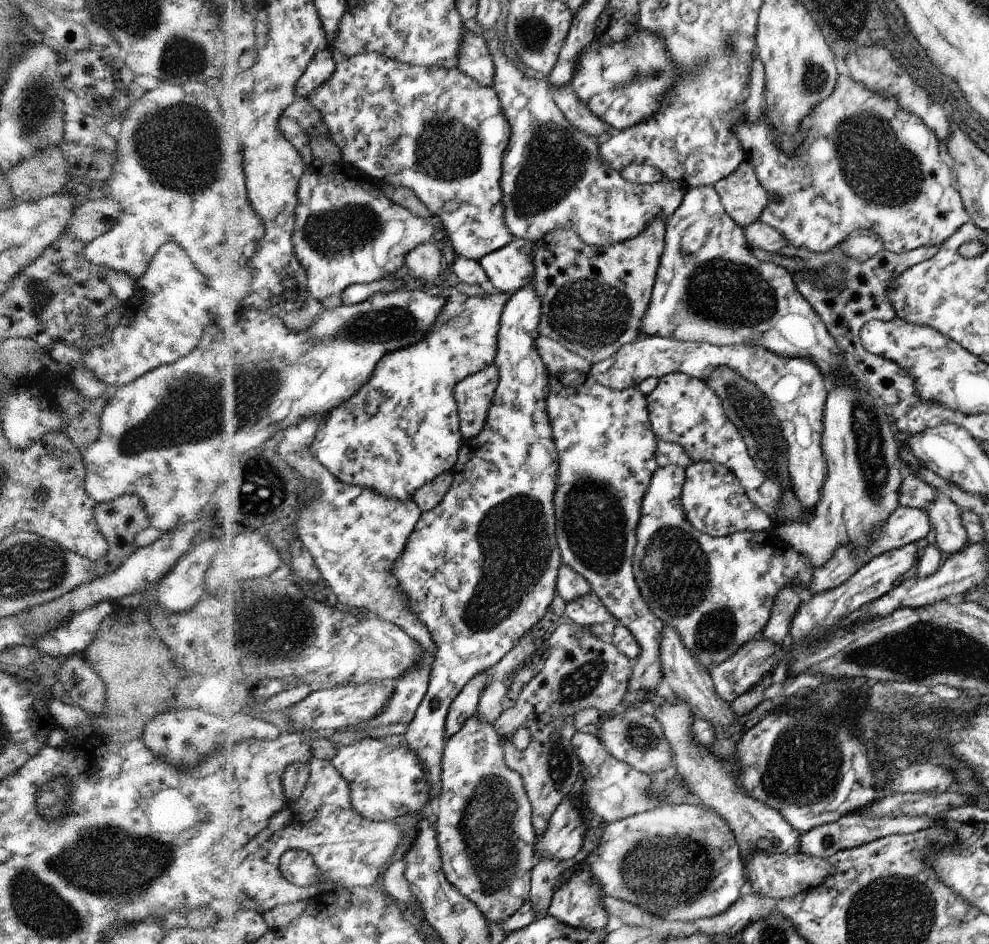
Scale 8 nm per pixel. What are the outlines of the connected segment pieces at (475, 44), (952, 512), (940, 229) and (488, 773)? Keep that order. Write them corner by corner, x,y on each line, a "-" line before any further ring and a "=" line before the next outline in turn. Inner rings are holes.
471,31
467,33
467,38
461,49
459,68
476,80
477,84
484,87
493,85
495,65
484,37
477,36
=
937,492
935,500
926,512
932,528
930,541
934,542
941,552
952,555
960,551
965,545
970,544
967,542
967,532
962,522
962,510
950,497
=
841,76
839,86
832,96
825,99
804,120
801,131
805,137
805,142
794,157
787,156
776,147
775,140
778,139
779,133
776,133
776,130
765,122
764,116
758,123
750,123
744,116
738,123
735,123
733,129
743,144
747,154
746,157
754,165
760,186
768,193
768,204
762,210
758,221
776,230
783,237
783,240
786,240
786,243
794,249
805,249
812,253
824,253
838,246
848,236
860,230
872,228
876,233
876,237
883,243
884,249
892,253
901,254
919,247
942,245
947,239
951,239
971,218
961,200
960,194
952,186
952,172
950,172
952,159
941,150
940,142
935,139
935,133
931,132
919,117
901,110
894,96
890,99
884,99
882,96
872,93
870,89
865,88
861,83
855,82
850,76
=
473,715
464,729
447,740
443,759
443,790
437,800
440,811
440,844
444,848
444,870
448,879
465,896
475,902
490,924
511,919
531,899
531,872
536,859
534,818
521,774
508,766
505,749
493,724
484,723

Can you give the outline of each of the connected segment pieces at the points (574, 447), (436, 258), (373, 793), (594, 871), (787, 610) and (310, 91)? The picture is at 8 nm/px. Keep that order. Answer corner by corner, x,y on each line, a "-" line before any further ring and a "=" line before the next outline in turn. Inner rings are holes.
567,371
549,376
546,412
548,421
552,420
551,436
556,436
555,450
560,452
560,492
556,492
555,524
560,524
559,550
564,552
564,565
580,574
590,584
591,591
618,618
618,623
636,636
641,654
633,662
628,700
633,707
647,707
643,700
650,693
661,690
663,683
659,641
665,626
640,593
633,566
643,499
659,467
658,438
651,428
647,398
638,387
618,391
605,388
590,374
=
438,243
422,244
416,248
407,259
407,265
414,271
417,278
436,282
438,277
448,272
443,250
438,248
=
365,737
356,740
354,744
345,745
340,742
335,744
336,754
330,760
336,766
336,770
342,774
353,788
353,801
355,808
372,821
396,820
406,814
418,814
426,810
426,806
434,805
433,785
424,762
419,753
408,746
392,746
386,740
378,737
=
698,801
662,804
608,824
599,848
584,861
570,866
561,875
560,886
573,876
578,864
587,866
605,896
631,903
660,919
686,923
726,913
741,898
740,889
747,882
746,866
739,844
735,841
735,833
724,818
=
787,587
780,593
780,596
776,598
771,621
762,633
765,639
774,641
777,645
789,641
791,621
807,596
806,593
804,587
=
332,50
321,51
310,64
297,85
297,98
311,98
315,91
325,86
337,74
338,64

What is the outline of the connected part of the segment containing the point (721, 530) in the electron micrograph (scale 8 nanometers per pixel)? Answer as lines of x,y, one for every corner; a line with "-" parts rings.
715,461
692,463
687,469
687,483
682,493
683,508
687,512
687,520
699,532
712,537
726,537
736,533
771,530
771,518
758,509
744,493
739,478
726,465

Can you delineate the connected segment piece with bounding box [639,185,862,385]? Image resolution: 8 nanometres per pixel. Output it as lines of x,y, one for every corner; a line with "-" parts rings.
712,185
688,189
680,207
666,222
666,243
659,261
658,278
640,333
712,345
761,344
763,348
784,357
808,357
819,366
824,377
830,378
830,382
833,374
840,371
847,374
847,385
862,384
860,378
848,372
848,356
837,348
814,306
799,292
794,274
782,265
762,260
752,253
746,234
723,208

